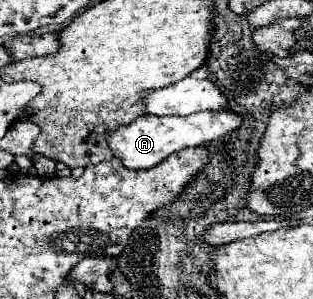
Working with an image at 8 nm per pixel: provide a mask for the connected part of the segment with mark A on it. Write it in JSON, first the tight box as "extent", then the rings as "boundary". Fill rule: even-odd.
{"extent":[109,110,243,170],"boundary":[[[231,110],[227,112],[197,112],[191,116],[141,116],[139,120],[133,120],[133,124],[123,126],[115,130],[109,136],[109,146],[115,152],[117,158],[121,158],[123,166],[133,170],[153,168],[155,164],[163,162],[171,154],[191,148],[191,146],[203,146],[211,140],[217,140],[221,136],[227,136],[243,126],[243,118]]]}

